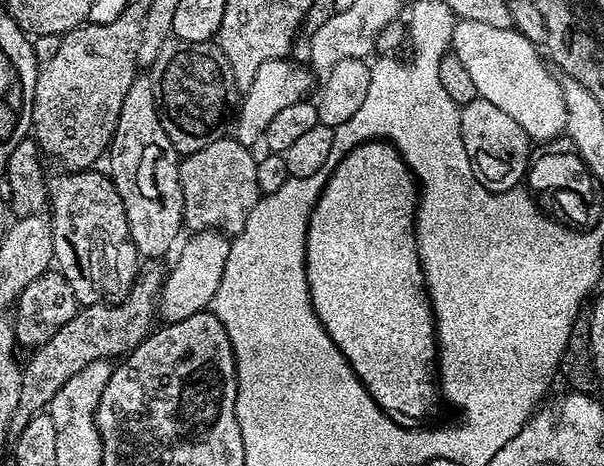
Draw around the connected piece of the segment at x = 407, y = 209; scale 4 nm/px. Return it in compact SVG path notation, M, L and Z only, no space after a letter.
M373 139L357 145L337 166L320 194L316 206L310 214L308 232L305 238L305 275L309 285L309 295L315 312L333 343L349 361L355 376L365 386L365 390L390 416L400 419L411 409L409 402L409 378L427 376L439 365L439 343L437 341L437 320L433 317L433 302L429 299L429 287L425 285L425 273L421 267L421 251L416 238L416 213L419 209L419 186L394 143Z

